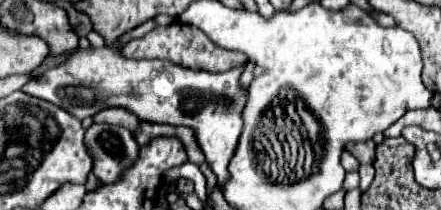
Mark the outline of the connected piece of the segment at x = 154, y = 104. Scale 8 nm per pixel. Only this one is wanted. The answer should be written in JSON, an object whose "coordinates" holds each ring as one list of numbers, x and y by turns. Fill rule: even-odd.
{"coordinates":[[78,49,62,65,56,65,34,77,22,87,24,93,50,101,78,119,94,117,102,109,122,107,144,123,186,125,196,131,196,141,206,163,218,177,222,191,228,181,228,163,234,157,244,127,242,111,248,101,248,89,240,85,236,69,224,73,194,71,170,61,136,61,120,53,120,49]]}

